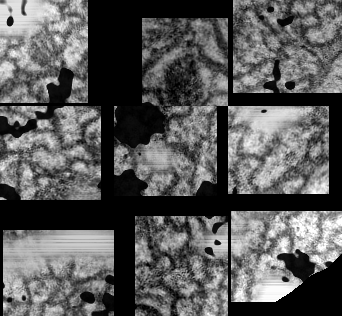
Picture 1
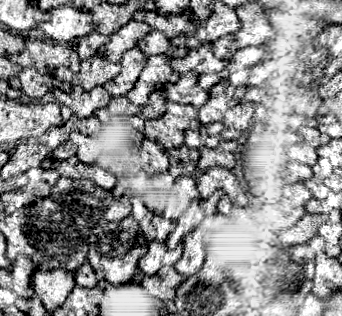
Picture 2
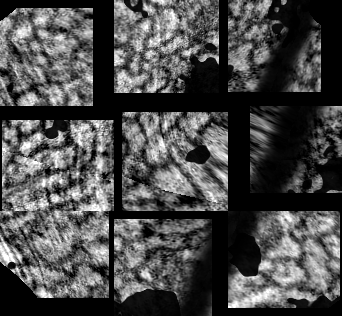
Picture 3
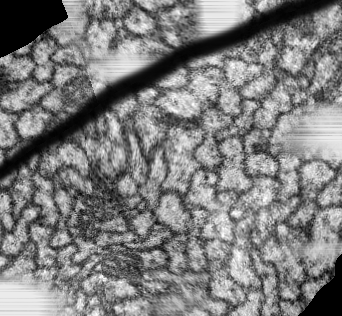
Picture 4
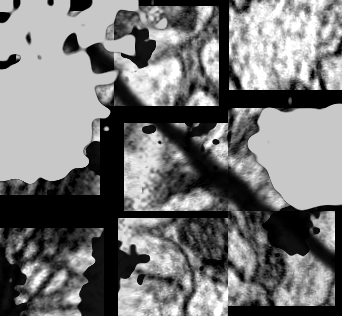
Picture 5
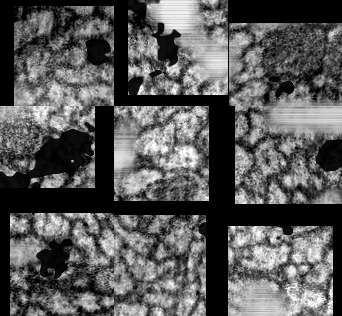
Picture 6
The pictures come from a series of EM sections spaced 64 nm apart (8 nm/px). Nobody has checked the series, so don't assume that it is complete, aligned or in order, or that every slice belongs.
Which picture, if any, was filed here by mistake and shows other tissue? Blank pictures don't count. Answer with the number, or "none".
5

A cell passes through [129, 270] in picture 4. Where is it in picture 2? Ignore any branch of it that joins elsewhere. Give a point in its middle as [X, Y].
[310, 66]

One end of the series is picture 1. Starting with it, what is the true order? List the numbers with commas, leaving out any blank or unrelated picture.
1, 6, 3, 2, 4

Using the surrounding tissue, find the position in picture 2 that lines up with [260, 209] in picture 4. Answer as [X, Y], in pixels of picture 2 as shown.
[165, 37]

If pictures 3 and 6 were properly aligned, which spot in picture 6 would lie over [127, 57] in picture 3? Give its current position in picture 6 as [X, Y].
[312, 144]

